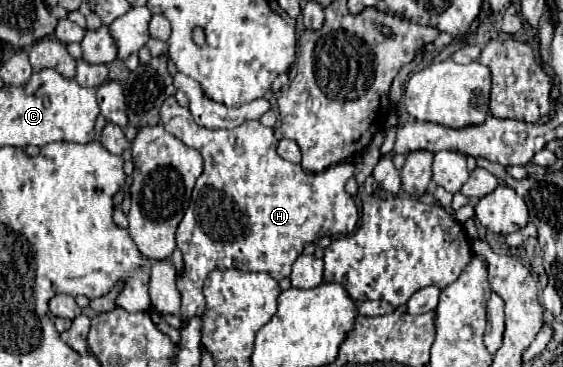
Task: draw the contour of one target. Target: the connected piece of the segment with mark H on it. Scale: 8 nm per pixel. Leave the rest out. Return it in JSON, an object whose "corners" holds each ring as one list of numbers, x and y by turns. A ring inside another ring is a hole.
{"corners":[[168,97,160,109,160,121,188,147,194,147,204,157,204,173,198,177,188,211,176,231,176,247,184,255,184,275,176,281,182,295,182,317,202,315,202,283,212,269,236,267,242,271,266,271,276,281,292,273,292,263,302,255,306,243,314,243,326,235,342,235,356,229,358,207,346,193,346,181,358,173,354,163,338,163,320,173,308,173,300,165,284,161,276,153,274,129,258,121,244,121,234,129,206,129,196,125,188,107,180,107,174,97],[220,195,226,203,220,205]]}

